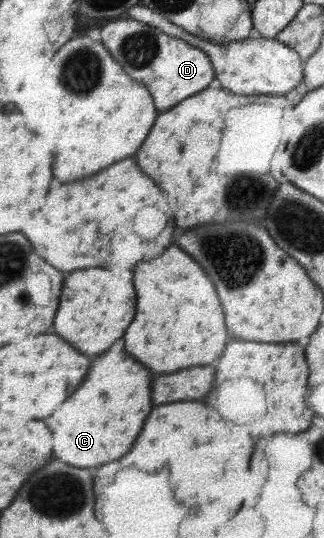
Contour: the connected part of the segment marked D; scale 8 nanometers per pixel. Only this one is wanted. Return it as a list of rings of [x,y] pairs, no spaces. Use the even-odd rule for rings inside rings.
[[[123,16],[123,20],[119,18],[119,22],[111,22],[98,31],[98,38],[107,45],[115,60],[123,65],[125,72],[128,72],[136,81],[150,89],[160,114],[174,108],[180,101],[197,95],[198,92],[205,91],[207,87],[216,84],[215,67],[209,53],[188,44],[185,40],[169,36],[157,27]]]

